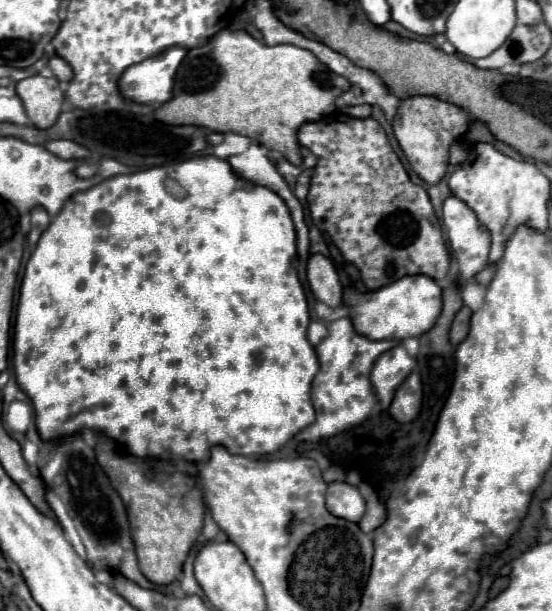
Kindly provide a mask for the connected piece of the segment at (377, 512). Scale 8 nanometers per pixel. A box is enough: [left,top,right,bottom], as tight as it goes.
[359,483,387,533]

